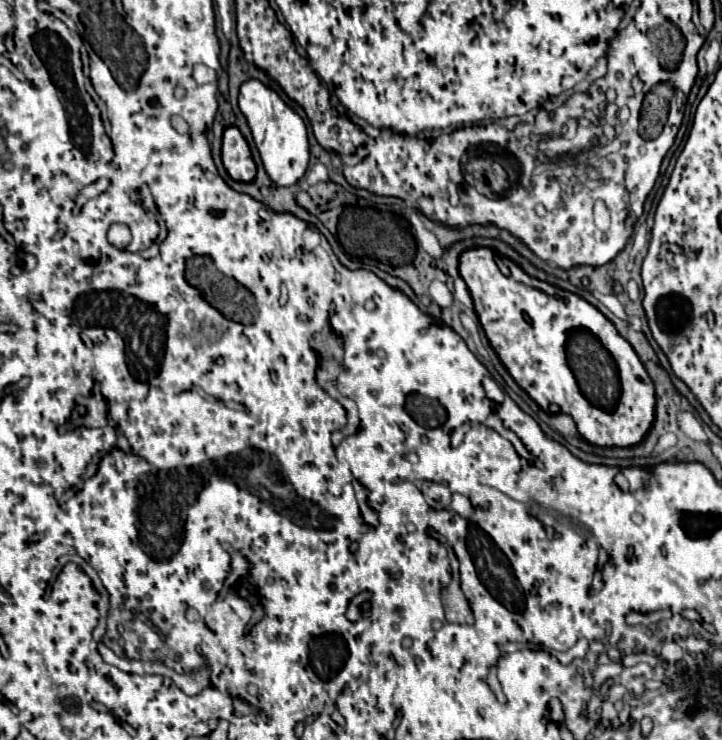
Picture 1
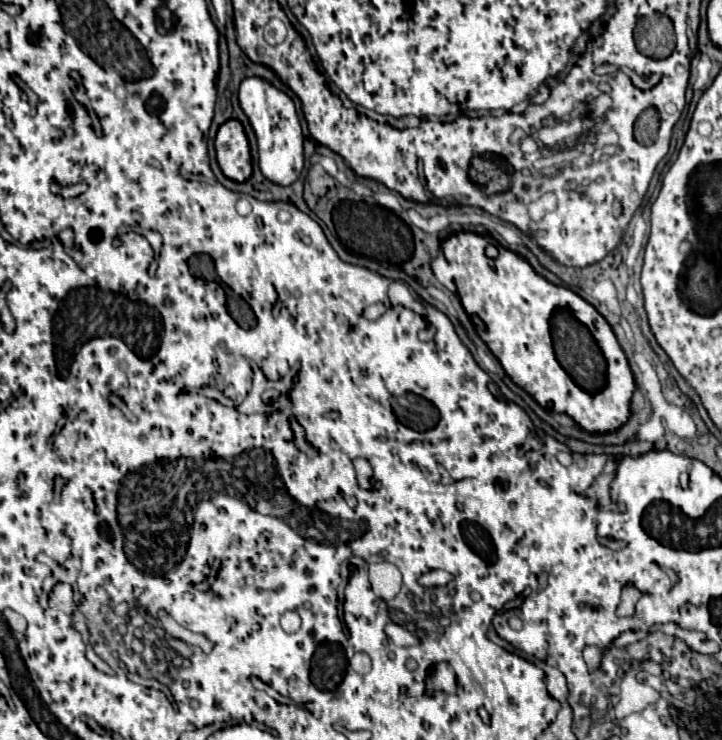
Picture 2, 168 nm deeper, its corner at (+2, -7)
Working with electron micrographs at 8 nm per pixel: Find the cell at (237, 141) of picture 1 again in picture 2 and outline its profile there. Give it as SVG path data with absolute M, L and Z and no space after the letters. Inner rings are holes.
M228 120L216 134L216 156L226 178L244 182L252 174L252 158L248 138L238 120Z

